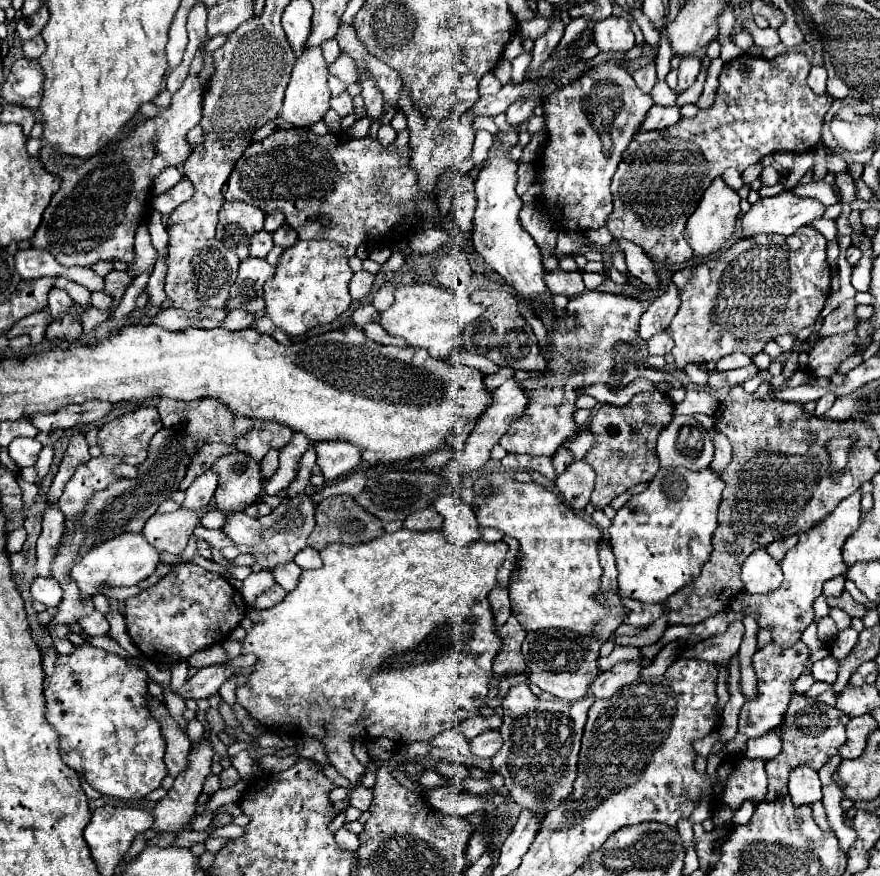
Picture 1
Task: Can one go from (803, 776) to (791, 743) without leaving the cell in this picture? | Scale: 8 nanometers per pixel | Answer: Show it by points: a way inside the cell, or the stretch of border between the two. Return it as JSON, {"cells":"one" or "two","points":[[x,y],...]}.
{"cells":"two","points":[[789,795],[789,776],[795,768],[798,768],[799,766],[808,766],[814,769],[814,771],[818,772]]}

